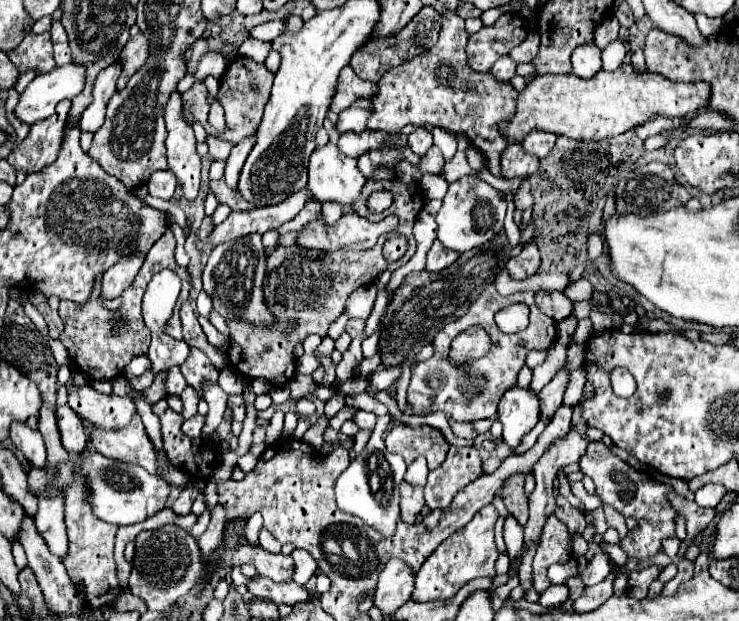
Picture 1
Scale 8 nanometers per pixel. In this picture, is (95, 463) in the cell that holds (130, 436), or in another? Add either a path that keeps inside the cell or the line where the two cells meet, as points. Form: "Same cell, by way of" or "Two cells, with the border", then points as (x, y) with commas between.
Two cells, with the border (90, 448), (96, 449), (100, 454), (118, 460), (118, 462), (134, 463), (145, 468), (150, 474), (158, 475)

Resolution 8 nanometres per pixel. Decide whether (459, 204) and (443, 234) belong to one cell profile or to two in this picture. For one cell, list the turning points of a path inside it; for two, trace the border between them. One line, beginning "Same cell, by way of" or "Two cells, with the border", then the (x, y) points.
Same cell, by way of (455, 219)

